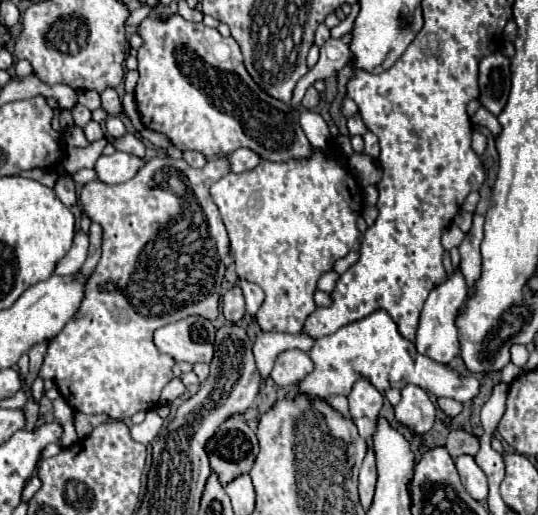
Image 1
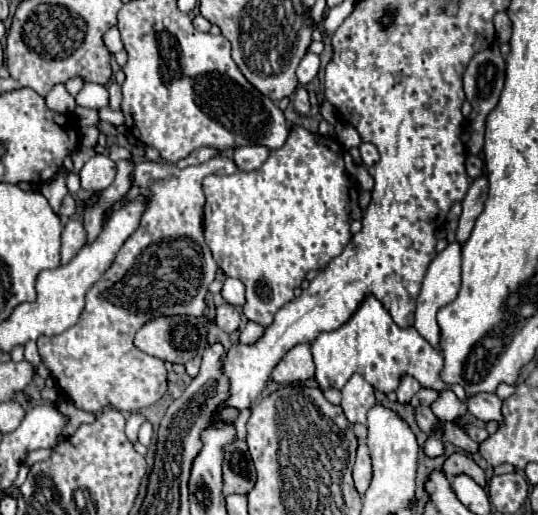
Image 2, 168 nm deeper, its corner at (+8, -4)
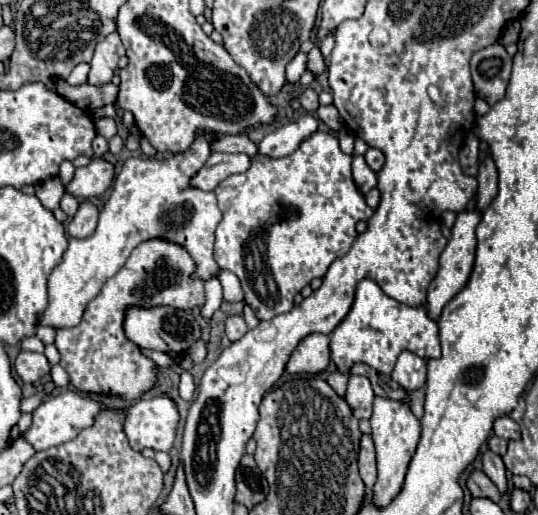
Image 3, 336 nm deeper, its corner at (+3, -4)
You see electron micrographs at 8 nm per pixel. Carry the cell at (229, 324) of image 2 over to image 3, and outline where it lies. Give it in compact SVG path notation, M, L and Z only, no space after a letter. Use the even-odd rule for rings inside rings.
M228 316L226 320L226 334L230 338L230 342L236 342L240 340L244 334L246 334L246 322L242 316Z

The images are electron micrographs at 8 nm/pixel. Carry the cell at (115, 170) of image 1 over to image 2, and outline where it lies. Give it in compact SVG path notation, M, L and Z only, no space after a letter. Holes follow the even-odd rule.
M97 154L79 172L81 188L87 192L103 192L107 186L113 184L115 174L117 174L115 162L107 154Z

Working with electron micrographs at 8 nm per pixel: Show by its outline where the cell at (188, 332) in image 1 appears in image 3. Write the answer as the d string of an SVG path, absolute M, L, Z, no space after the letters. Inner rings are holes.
M130 306L124 314L124 334L128 340L132 340L140 348L160 350L160 352L186 352L198 338L200 338L200 326L196 318L190 312L176 310L170 306Z

